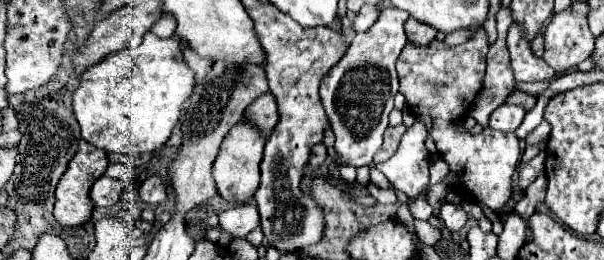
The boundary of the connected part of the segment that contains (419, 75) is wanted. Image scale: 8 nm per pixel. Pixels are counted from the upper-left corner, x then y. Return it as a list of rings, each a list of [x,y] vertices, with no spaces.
[[[478,32],[472,40],[448,48],[444,42],[428,46],[406,44],[396,60],[400,78],[400,92],[406,96],[410,112],[428,128],[438,154],[448,162],[450,172],[456,174],[454,188],[468,200],[490,208],[494,214],[504,214],[512,198],[512,176],[520,160],[518,138],[512,132],[502,132],[490,127],[476,135],[464,130],[464,118],[482,88],[486,70],[488,40],[486,32]]]

